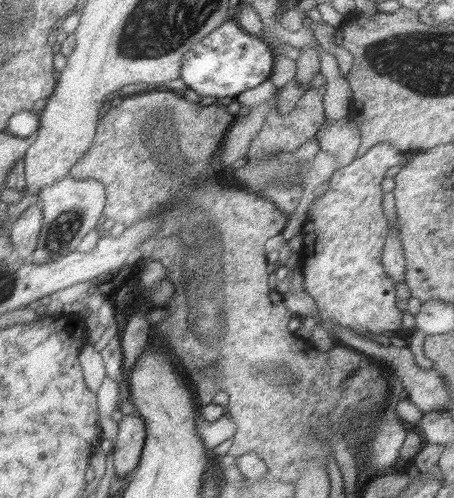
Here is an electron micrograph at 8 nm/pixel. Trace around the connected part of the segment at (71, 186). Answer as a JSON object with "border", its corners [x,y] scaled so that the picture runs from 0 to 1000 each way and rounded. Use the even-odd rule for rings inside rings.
{"border":[[[148,349],[139,361],[112,373],[95,373],[81,394],[81,406],[90,410],[95,422],[95,454],[81,498],[73,502],[64,526],[95,530],[95,526],[130,522],[134,514],[161,510],[170,502],[183,474],[196,470],[205,458],[214,458],[214,442],[236,410],[236,394],[231,394],[231,373],[222,365],[170,361]]]}

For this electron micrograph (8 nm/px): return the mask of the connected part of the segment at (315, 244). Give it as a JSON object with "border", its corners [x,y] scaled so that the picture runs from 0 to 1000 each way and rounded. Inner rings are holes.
{"border":[[[826,289],[804,305],[804,313],[782,317],[778,329],[747,337],[725,357],[720,386],[681,414],[672,450],[663,458],[663,474],[672,474],[659,526],[667,534],[667,558],[672,558],[672,586],[694,606],[698,622],[707,627],[707,639],[716,643],[711,655],[720,659],[720,639],[738,651],[751,651],[760,659],[778,659],[791,675],[800,671],[839,671],[848,663],[874,663],[883,659],[888,627],[874,622],[874,598],[870,598],[870,570],[848,550],[848,538],[839,530],[844,518],[844,494],[852,478],[852,434],[839,426],[839,373],[835,365],[848,357],[844,341],[874,333],[883,325],[883,301],[874,301],[861,289]]]}

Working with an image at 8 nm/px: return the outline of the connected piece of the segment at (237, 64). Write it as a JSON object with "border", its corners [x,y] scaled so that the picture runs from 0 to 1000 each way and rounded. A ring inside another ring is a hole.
{"border":[[[518,36],[496,40],[482,56],[438,80],[399,124],[399,161],[416,181],[416,193],[474,193],[474,197],[522,197],[531,185],[566,177],[593,161],[601,145],[601,100],[579,72],[540,64]]]}

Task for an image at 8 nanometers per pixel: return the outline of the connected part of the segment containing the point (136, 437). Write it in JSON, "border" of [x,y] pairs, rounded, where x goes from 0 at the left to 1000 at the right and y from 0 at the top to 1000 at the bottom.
{"border":[[[289,831],[289,835],[267,835],[262,843],[262,863],[258,863],[258,888],[249,896],[249,936],[262,960],[293,952],[306,924],[311,908],[319,896],[319,843]]]}

